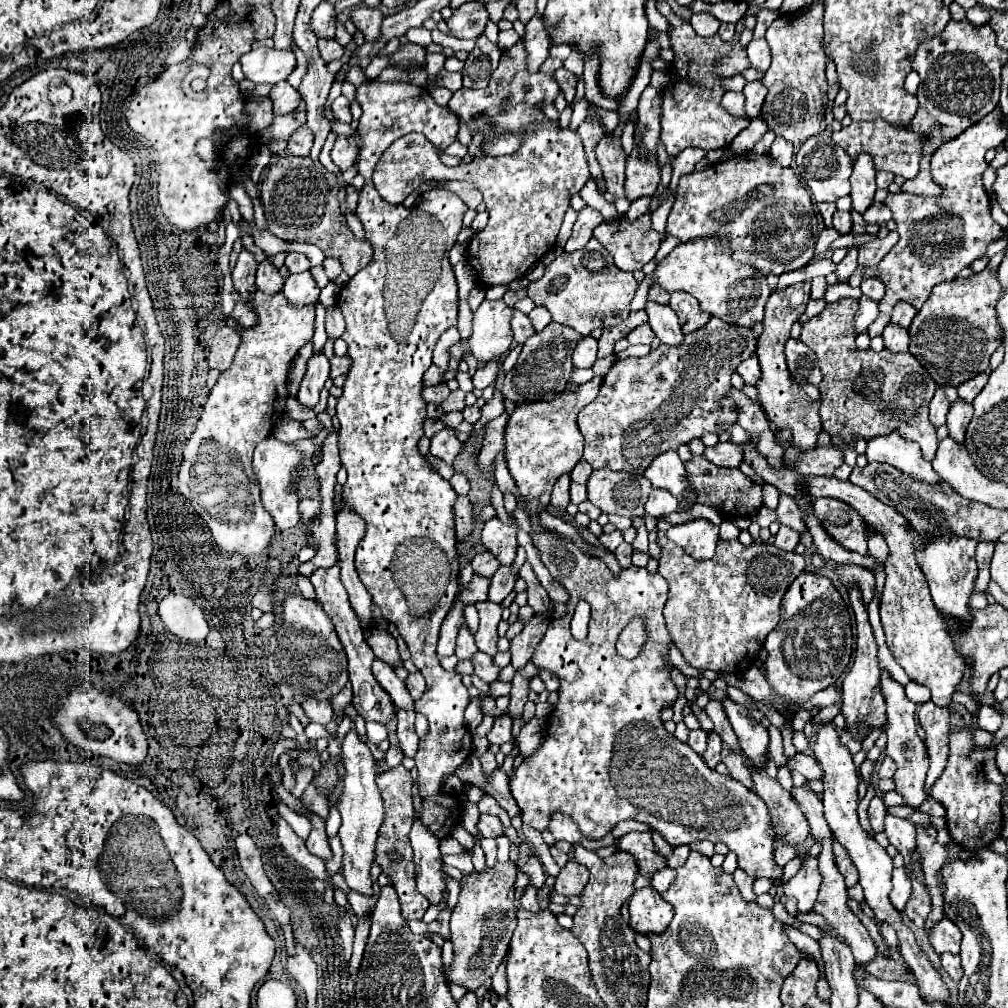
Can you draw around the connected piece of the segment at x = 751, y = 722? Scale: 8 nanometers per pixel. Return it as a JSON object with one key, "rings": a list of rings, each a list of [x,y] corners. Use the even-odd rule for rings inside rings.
{"rings":[[[729,698],[723,700],[723,708],[733,724],[741,750],[749,758],[751,766],[765,766],[765,760],[769,756],[767,728],[763,728],[759,722],[755,722],[755,718],[743,706],[731,702]]]}

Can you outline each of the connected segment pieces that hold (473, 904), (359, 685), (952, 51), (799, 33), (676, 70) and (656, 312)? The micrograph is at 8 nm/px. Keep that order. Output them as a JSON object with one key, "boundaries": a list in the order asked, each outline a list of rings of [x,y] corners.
{"boundaries":[[[[499,862],[495,868],[485,868],[485,872],[473,872],[463,878],[459,902],[451,916],[451,942],[455,958],[451,968],[445,968],[449,982],[457,982],[467,990],[477,990],[487,978],[491,978],[509,950],[511,934],[517,926],[515,906],[507,898],[511,884],[515,882],[515,864]]],[[[339,561],[332,568],[321,568],[311,576],[311,584],[315,586],[317,592],[317,602],[325,610],[325,614],[331,618],[337,636],[345,648],[347,660],[349,660],[349,680],[353,684],[353,708],[365,722],[379,722],[379,724],[389,724],[393,718],[393,702],[389,694],[379,686],[379,682],[371,674],[371,662],[373,654],[371,648],[367,646],[367,640],[363,636],[363,628],[359,624],[359,618],[355,616],[351,604],[347,602],[347,590],[343,590],[343,584],[340,580],[340,563]]],[[[951,20],[943,32],[917,46],[913,58],[913,70],[921,76],[917,90],[919,110],[911,120],[913,132],[927,134],[923,148],[920,174],[905,180],[903,192],[939,196],[943,189],[933,182],[929,166],[931,154],[943,144],[957,138],[963,130],[985,118],[997,104],[1001,92],[1001,68],[1007,64],[1007,52],[995,44],[995,32],[991,26],[973,26],[969,20]]],[[[811,4],[793,14],[779,16],[765,34],[771,48],[771,68],[765,72],[763,84],[769,94],[765,98],[761,118],[769,128],[793,144],[803,144],[807,138],[825,130],[827,80],[825,80],[825,46],[823,46],[823,4]]],[[[657,2],[657,10],[671,24],[667,34],[671,38],[671,50],[675,52],[675,58],[671,62],[671,78],[675,80],[669,82],[667,88],[663,90],[663,116],[661,116],[663,130],[660,139],[667,148],[667,154],[677,156],[681,150],[689,146],[703,150],[729,146],[733,138],[749,126],[749,120],[731,116],[721,106],[721,98],[727,92],[721,86],[721,80],[741,74],[743,70],[749,68],[745,48],[739,44],[737,38],[725,42],[717,34],[709,38],[699,36],[693,30],[691,22],[677,16],[667,2]]],[[[647,302],[645,312],[649,316],[649,326],[655,336],[669,346],[679,346],[683,340],[683,332],[677,322],[677,314],[669,306],[659,306],[657,302]]]]}

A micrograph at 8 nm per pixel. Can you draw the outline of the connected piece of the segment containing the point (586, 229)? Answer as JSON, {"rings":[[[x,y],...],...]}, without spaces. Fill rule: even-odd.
{"rings":[[[587,206],[585,210],[581,210],[581,212],[579,212],[579,218],[577,218],[577,222],[575,222],[575,226],[573,226],[573,234],[571,234],[571,238],[567,240],[567,244],[565,244],[565,252],[581,250],[581,248],[591,240],[595,226],[599,226],[601,222],[603,222],[601,212],[589,208],[589,206]]]}

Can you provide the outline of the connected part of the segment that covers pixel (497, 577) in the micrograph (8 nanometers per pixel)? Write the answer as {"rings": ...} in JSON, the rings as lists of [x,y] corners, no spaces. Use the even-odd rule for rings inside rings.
{"rings":[[[501,566],[493,576],[491,576],[491,588],[489,588],[489,600],[495,604],[501,604],[503,598],[513,592],[515,582],[517,582],[517,574],[513,572],[513,566]]]}

